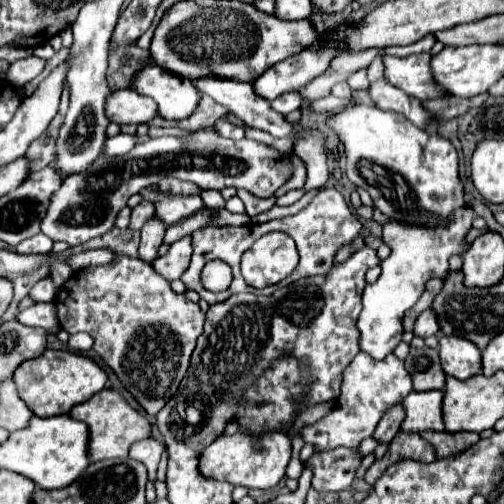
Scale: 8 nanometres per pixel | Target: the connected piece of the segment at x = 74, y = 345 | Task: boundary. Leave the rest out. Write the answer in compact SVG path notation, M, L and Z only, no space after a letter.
M72 334L70 340L68 340L68 346L70 346L72 350L82 350L82 352L86 352L86 350L92 348L92 338L90 338L90 334Z

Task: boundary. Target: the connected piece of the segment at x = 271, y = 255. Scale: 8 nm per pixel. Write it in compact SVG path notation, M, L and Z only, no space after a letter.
M270 232L262 236L242 256L244 280L254 288L278 284L298 266L298 252L294 240L284 232Z

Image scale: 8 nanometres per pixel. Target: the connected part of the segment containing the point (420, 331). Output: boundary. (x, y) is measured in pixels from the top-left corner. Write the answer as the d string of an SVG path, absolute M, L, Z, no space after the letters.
M432 308L424 310L424 312L418 316L418 320L416 320L414 334L416 334L416 336L422 336L422 338L428 338L428 336L434 336L438 330L440 330L440 324L438 324L436 312L434 312Z

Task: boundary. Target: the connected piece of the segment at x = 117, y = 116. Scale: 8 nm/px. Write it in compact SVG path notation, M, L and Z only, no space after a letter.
M132 88L114 90L106 102L106 116L116 124L148 124L156 114L156 102Z

